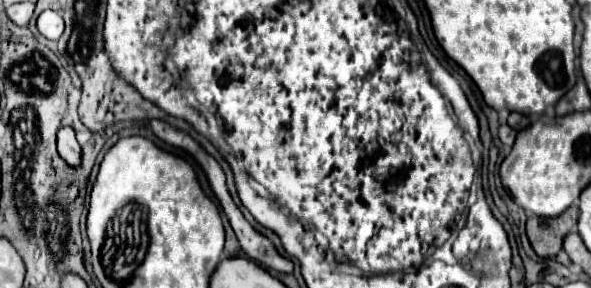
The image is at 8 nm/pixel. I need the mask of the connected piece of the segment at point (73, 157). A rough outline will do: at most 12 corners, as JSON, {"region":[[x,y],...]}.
{"region":[[73,128],[57,132],[57,150],[69,166],[79,166],[81,146]]}

